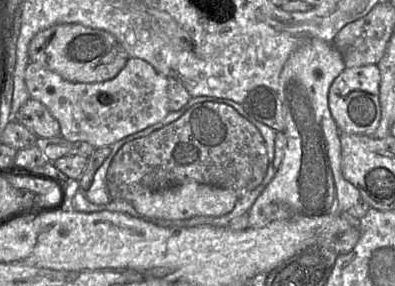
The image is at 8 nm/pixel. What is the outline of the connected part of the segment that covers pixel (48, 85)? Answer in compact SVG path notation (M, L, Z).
M129 58L125 67L111 80L98 83L74 83L57 73L29 62L25 70L25 84L30 98L42 103L58 121L60 135L70 143L87 142L95 149L110 146L164 119L169 110L168 78L140 58Z

